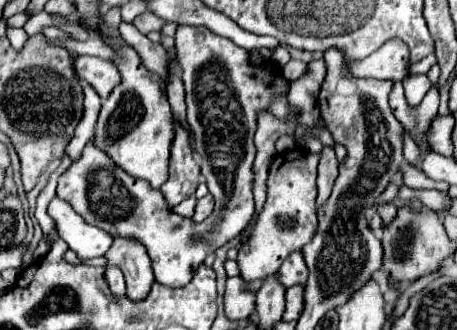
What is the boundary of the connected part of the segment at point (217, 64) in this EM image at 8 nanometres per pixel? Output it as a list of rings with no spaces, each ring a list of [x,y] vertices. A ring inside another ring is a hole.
[[[179,25],[175,47],[177,61],[183,67],[187,121],[195,133],[195,151],[203,157],[201,173],[215,199],[213,215],[203,223],[183,223],[183,217],[167,209],[167,203],[157,189],[117,167],[113,159],[95,145],[95,139],[89,139],[81,157],[59,177],[57,187],[57,195],[69,201],[89,225],[97,225],[113,237],[137,235],[149,251],[155,281],[167,287],[187,285],[191,273],[195,273],[209,253],[247,227],[255,213],[251,165],[255,159],[253,135],[257,129],[257,113],[265,111],[273,97],[287,91],[287,81],[283,79],[279,65],[273,61],[251,65],[249,51],[227,37],[215,35],[207,27]],[[275,67],[277,79],[269,81]]]

